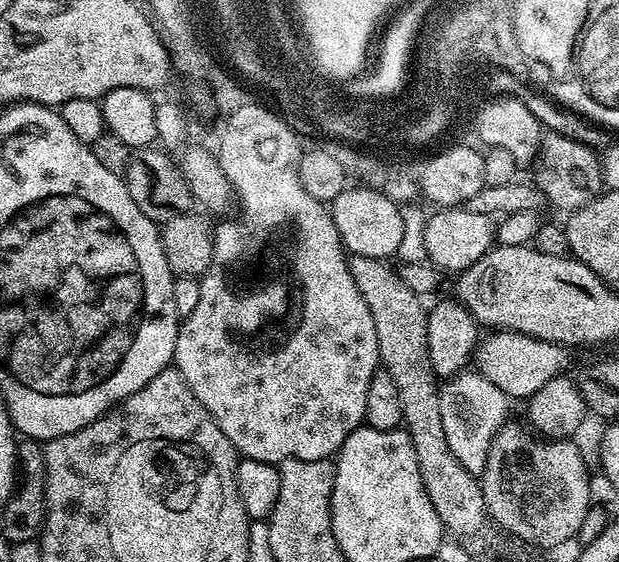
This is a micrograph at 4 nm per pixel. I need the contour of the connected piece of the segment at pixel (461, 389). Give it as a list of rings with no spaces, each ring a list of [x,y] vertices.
[[[476,371],[457,374],[440,385],[439,418],[442,419],[446,445],[466,471],[477,477],[485,469],[494,435],[507,422],[508,405],[510,401],[505,393]]]

